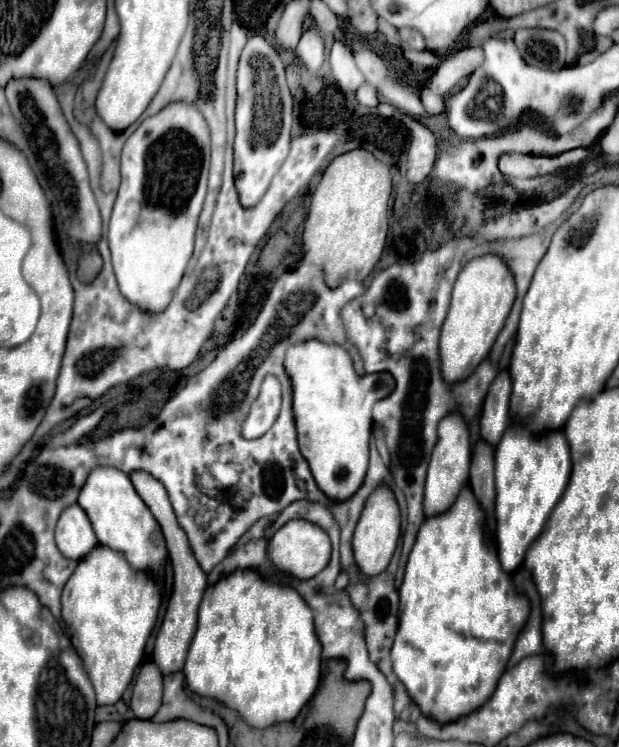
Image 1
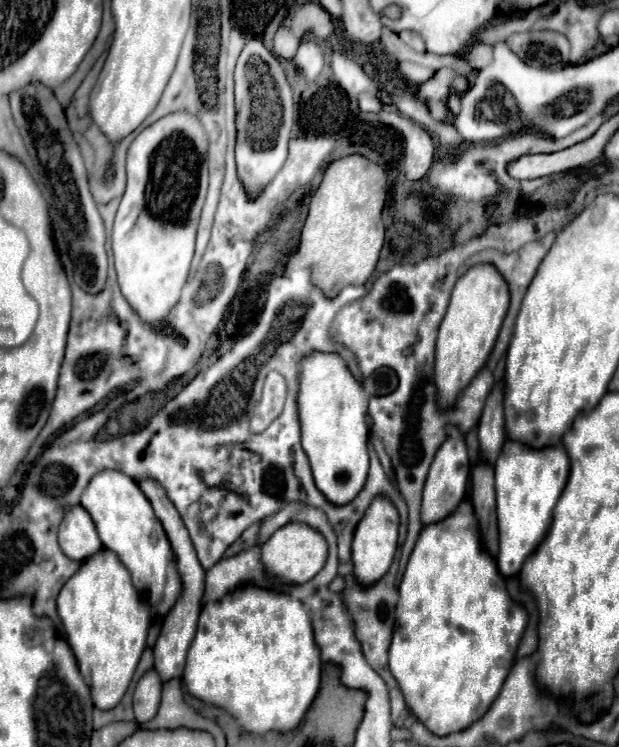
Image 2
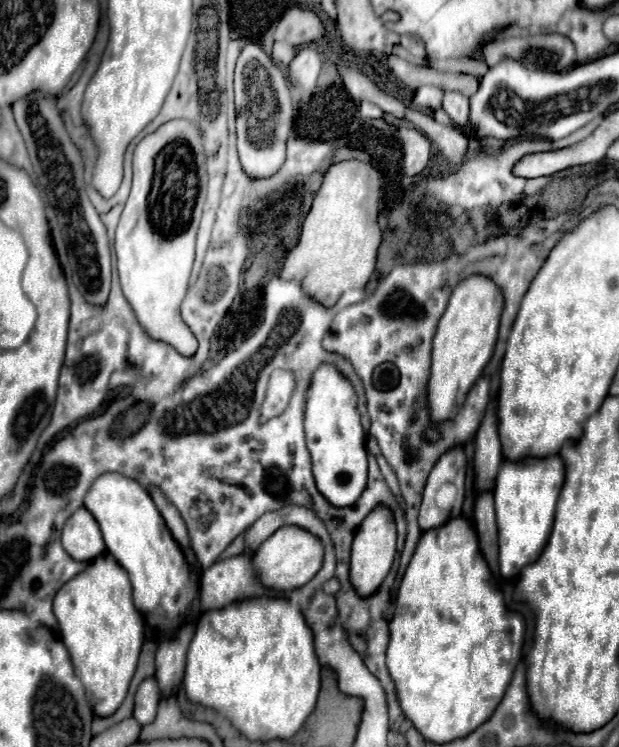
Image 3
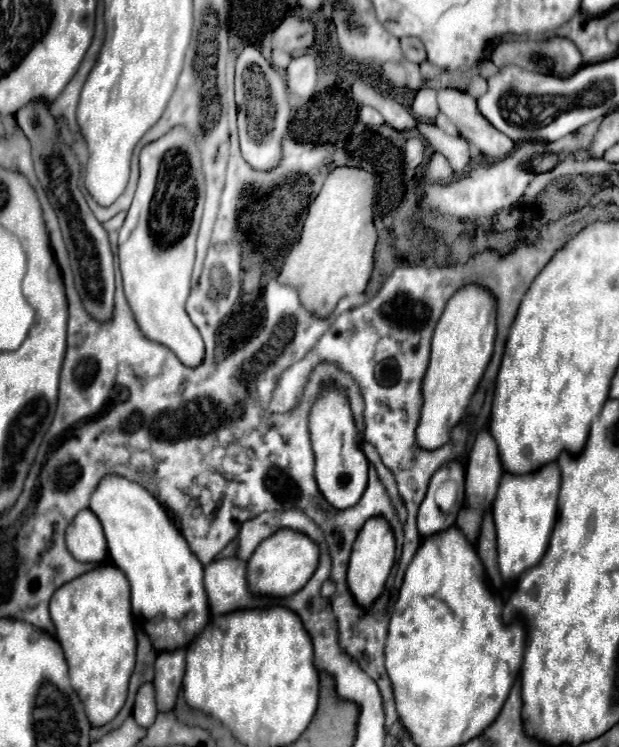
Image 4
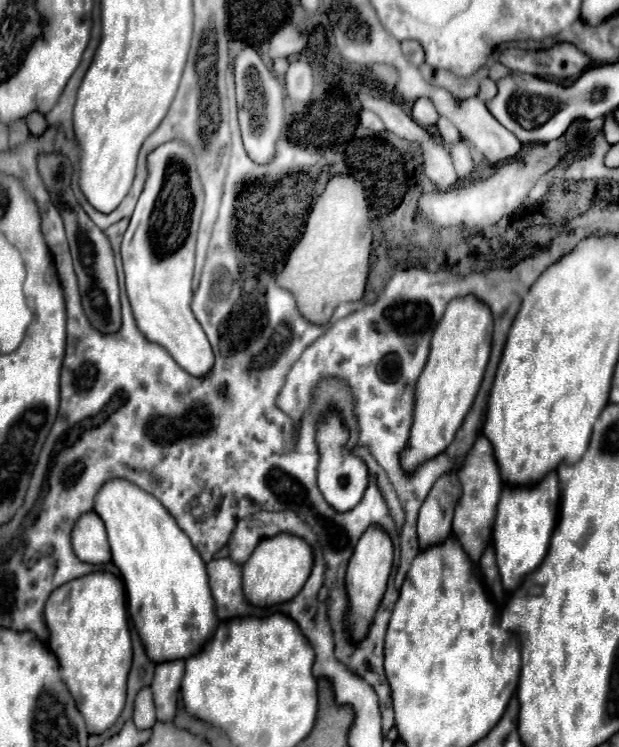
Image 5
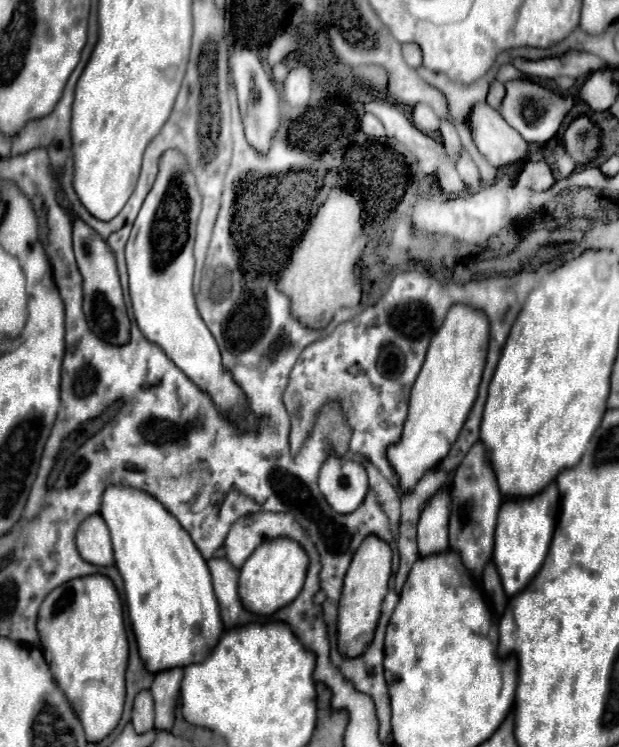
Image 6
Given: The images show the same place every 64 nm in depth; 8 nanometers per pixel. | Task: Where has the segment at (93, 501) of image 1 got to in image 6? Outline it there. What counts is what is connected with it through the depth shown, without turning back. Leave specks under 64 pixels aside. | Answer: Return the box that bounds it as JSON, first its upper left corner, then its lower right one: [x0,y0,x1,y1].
[100,484,224,674]

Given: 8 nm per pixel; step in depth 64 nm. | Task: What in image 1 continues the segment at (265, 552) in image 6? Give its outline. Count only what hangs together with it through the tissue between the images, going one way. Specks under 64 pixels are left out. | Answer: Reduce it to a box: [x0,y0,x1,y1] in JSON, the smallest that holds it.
[270,520,332,580]

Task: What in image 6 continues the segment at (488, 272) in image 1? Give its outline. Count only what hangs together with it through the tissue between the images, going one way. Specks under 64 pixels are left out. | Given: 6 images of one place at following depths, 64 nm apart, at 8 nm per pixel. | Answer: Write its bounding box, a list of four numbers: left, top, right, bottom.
[388,304,488,488]

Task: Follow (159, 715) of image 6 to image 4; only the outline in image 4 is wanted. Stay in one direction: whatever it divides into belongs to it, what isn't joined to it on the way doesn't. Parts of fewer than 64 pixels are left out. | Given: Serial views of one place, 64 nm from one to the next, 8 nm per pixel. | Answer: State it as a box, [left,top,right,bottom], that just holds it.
[154,648,186,712]

